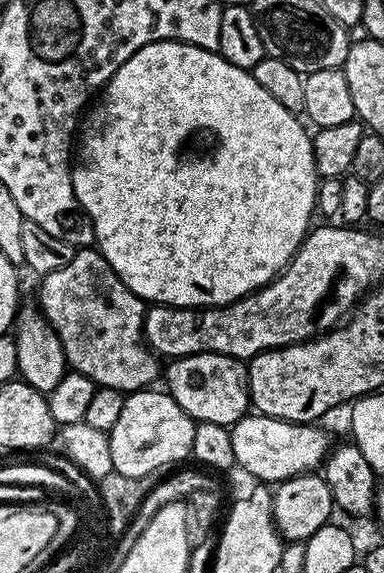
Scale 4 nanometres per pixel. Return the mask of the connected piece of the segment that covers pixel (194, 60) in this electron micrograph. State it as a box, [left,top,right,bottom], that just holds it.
[71,42,319,308]

